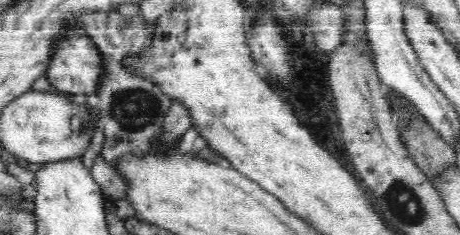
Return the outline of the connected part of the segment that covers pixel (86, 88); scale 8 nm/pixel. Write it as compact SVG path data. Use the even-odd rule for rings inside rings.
M69 17L61 20L61 32L50 41L49 60L46 67L45 76L49 84L58 91L70 93L79 99L83 94L93 98L96 90L96 83L100 78L99 51L93 45L93 41L83 34L78 24Z

